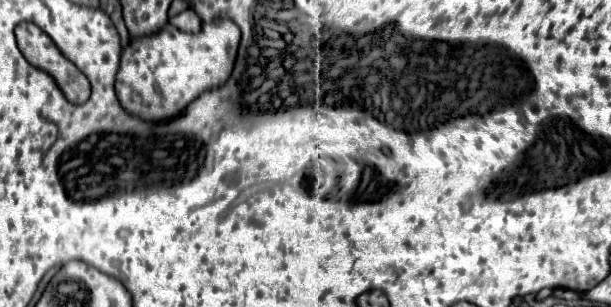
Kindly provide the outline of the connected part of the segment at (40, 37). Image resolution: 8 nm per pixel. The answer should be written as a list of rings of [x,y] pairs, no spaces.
[[[22,22],[16,26],[16,40],[24,58],[32,66],[48,72],[72,104],[84,104],[88,100],[90,82],[72,62],[62,56],[48,34],[44,34],[32,22]]]

